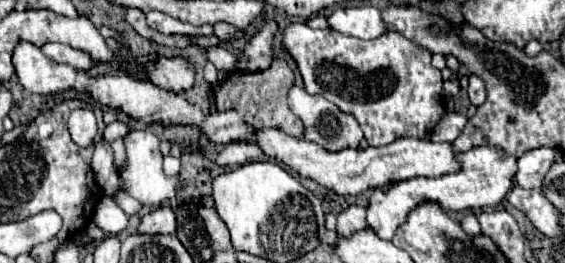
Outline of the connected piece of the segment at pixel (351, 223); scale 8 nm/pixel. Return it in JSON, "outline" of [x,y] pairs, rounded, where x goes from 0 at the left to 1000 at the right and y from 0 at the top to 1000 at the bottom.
{"outline":[[[621,779],[618,795],[611,795],[596,817],[596,886],[600,886],[600,901],[621,901],[625,886],[642,878],[642,871],[650,871],[646,787]]]}

